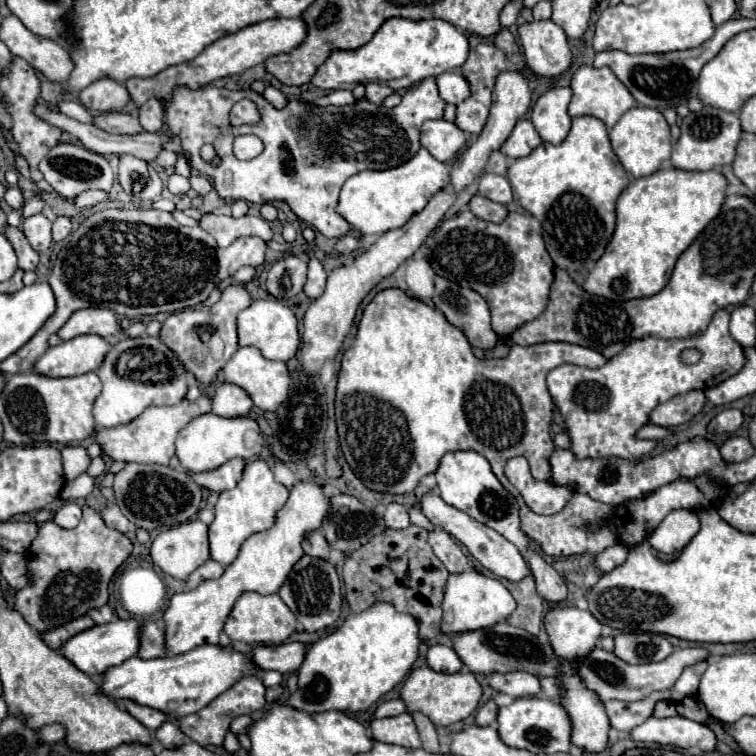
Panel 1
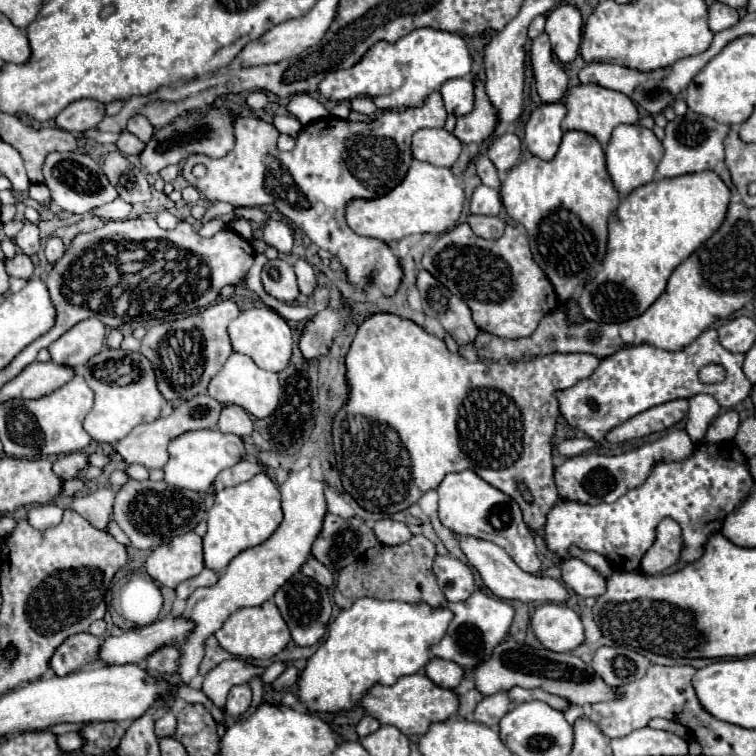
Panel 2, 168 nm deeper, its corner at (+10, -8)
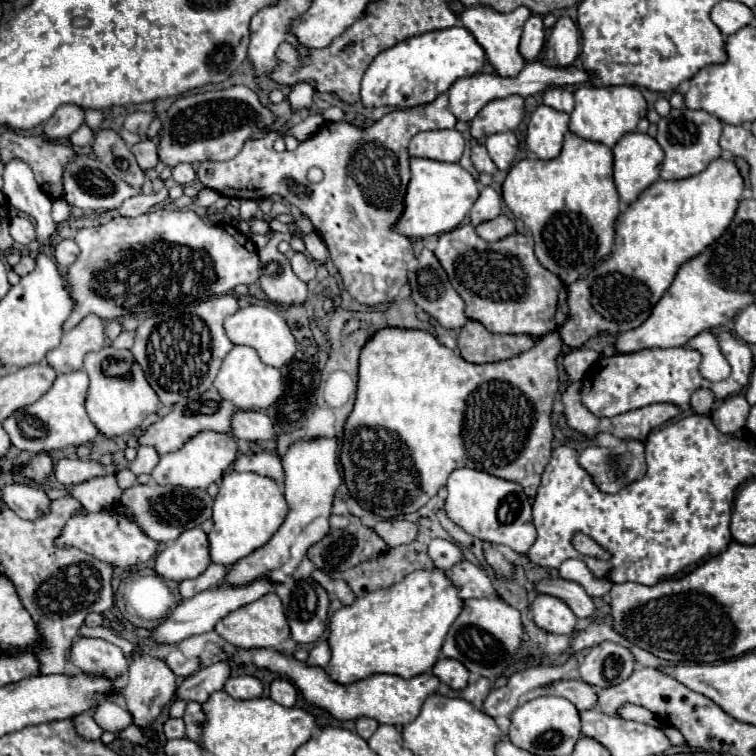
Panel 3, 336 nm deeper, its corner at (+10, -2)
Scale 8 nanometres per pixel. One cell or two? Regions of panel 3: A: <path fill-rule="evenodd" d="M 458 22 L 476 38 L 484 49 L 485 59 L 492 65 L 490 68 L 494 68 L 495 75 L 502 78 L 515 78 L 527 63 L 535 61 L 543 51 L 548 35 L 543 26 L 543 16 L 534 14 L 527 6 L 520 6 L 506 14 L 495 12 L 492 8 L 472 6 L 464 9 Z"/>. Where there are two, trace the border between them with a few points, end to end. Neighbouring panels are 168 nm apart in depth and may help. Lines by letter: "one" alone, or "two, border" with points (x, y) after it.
A: two, border (533, 13), (523, 24), (519, 43), (519, 51), (527, 62)

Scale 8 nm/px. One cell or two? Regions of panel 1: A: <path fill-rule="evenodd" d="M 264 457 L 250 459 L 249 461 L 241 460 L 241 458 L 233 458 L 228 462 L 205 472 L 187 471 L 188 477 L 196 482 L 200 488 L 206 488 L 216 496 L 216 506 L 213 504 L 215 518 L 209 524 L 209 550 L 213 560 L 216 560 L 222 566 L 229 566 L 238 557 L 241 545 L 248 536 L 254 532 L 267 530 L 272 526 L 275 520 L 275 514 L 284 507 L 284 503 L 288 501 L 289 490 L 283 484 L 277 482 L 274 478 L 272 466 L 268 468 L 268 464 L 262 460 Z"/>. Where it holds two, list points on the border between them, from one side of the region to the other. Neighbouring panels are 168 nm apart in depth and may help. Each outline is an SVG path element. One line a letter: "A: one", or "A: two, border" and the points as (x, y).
A: two, border (247, 461), (236, 483), (216, 496)

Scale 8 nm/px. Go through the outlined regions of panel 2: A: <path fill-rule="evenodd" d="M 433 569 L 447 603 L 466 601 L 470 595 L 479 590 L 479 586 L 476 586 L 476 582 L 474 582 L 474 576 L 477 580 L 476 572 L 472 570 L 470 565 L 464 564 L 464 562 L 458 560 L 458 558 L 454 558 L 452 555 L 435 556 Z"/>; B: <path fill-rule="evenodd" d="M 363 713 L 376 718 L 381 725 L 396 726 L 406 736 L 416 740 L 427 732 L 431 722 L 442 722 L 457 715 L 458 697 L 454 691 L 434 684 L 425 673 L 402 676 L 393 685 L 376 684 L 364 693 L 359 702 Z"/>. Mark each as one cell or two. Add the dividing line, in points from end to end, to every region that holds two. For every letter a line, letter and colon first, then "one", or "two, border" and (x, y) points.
A: one
B: one

